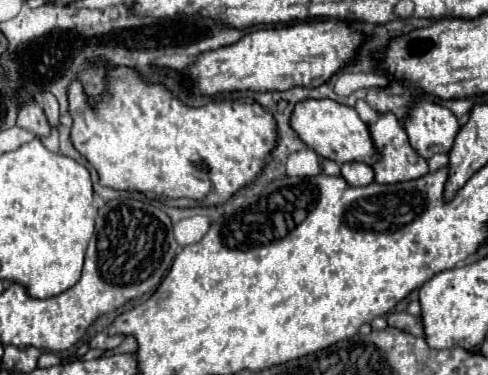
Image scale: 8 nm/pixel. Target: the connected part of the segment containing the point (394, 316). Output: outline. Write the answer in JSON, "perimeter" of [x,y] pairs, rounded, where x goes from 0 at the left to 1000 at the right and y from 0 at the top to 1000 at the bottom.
{"perimeter":[[[826,829],[826,835],[801,835],[801,840],[793,845],[793,861],[797,861],[797,872],[814,872],[814,877],[822,877],[822,883],[830,883],[830,888],[867,899],[867,872],[863,872],[859,845],[838,840],[834,829]]]}

